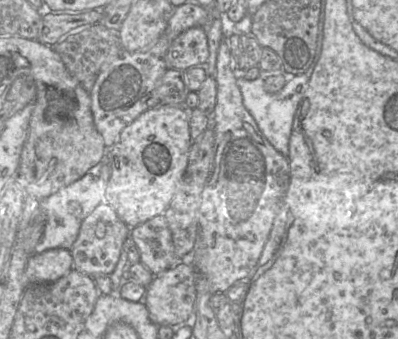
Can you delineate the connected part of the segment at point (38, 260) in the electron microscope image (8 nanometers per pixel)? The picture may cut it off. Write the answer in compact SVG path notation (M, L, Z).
M52 248L41 253L32 253L25 268L25 285L49 283L66 275L73 269L70 250Z

